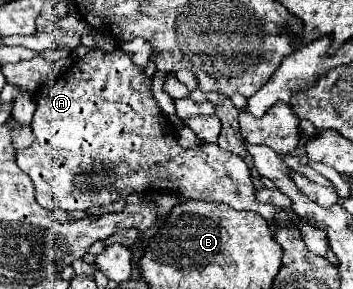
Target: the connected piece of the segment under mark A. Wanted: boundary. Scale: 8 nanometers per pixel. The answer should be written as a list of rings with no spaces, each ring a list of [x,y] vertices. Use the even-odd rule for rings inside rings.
[[[91,50],[87,52],[83,58],[77,58],[69,68],[67,72],[63,72],[59,78],[55,78],[49,86],[43,86],[37,94],[37,110],[35,110],[35,116],[33,116],[33,122],[31,122],[31,130],[33,130],[33,144],[27,146],[27,148],[19,148],[17,150],[17,164],[23,172],[29,174],[33,186],[35,186],[35,198],[37,202],[47,208],[47,210],[65,210],[65,212],[75,212],[75,210],[89,210],[93,206],[107,206],[115,200],[121,200],[121,198],[127,198],[131,192],[151,192],[151,190],[169,190],[169,192],[177,192],[185,198],[193,198],[193,200],[205,200],[205,202],[223,202],[235,210],[253,210],[253,212],[259,212],[267,222],[273,220],[275,216],[275,206],[265,206],[265,204],[259,204],[255,202],[253,194],[255,194],[255,188],[253,188],[253,182],[251,182],[251,172],[249,172],[249,166],[245,164],[245,160],[241,160],[239,156],[219,148],[219,144],[197,144],[197,148],[181,148],[177,144],[177,136],[175,136],[175,126],[167,120],[167,116],[163,116],[159,104],[155,102],[153,98],[153,90],[151,90],[151,82],[153,78],[147,76],[133,60],[131,60],[131,54],[125,54],[123,50],[113,50],[113,52],[101,52],[101,50]]]

